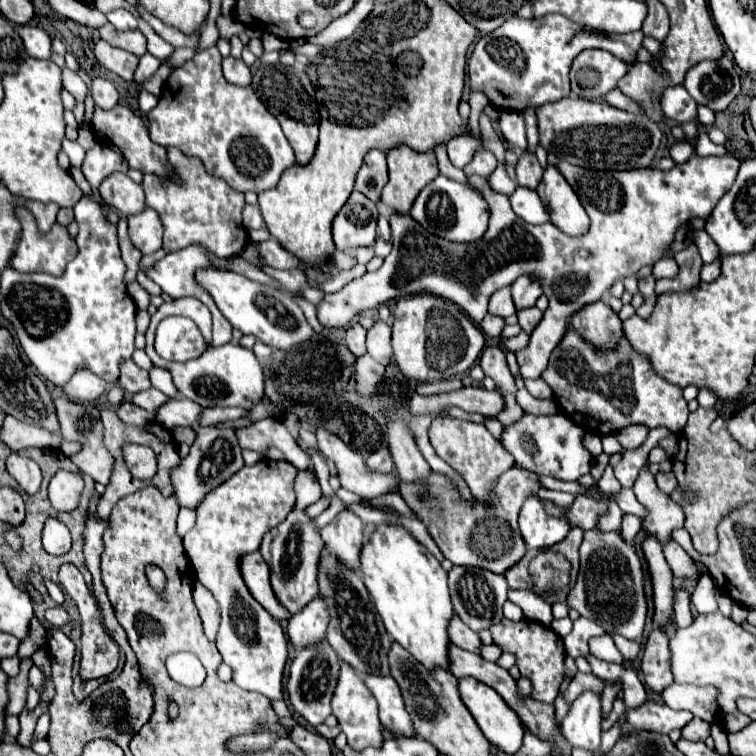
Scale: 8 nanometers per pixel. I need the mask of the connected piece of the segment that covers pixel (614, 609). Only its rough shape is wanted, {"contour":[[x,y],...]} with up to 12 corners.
{"contour":[[586,531],[566,605],[608,635],[642,639],[634,543]]}

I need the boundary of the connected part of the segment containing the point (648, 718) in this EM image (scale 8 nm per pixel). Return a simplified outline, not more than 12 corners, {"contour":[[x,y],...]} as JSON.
{"contour":[[648,701],[628,709],[622,733],[650,729],[670,733],[692,721],[692,713]]}

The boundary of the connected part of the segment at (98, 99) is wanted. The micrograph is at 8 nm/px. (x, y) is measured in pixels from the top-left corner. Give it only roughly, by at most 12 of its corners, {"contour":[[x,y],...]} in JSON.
{"contour":[[92,79],[94,103],[112,109],[118,103],[118,91],[110,81]]}

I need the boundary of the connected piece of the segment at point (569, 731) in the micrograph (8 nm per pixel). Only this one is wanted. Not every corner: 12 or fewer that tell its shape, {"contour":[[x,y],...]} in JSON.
{"contour":[[586,691],[562,721],[572,749],[600,747],[600,695]]}

